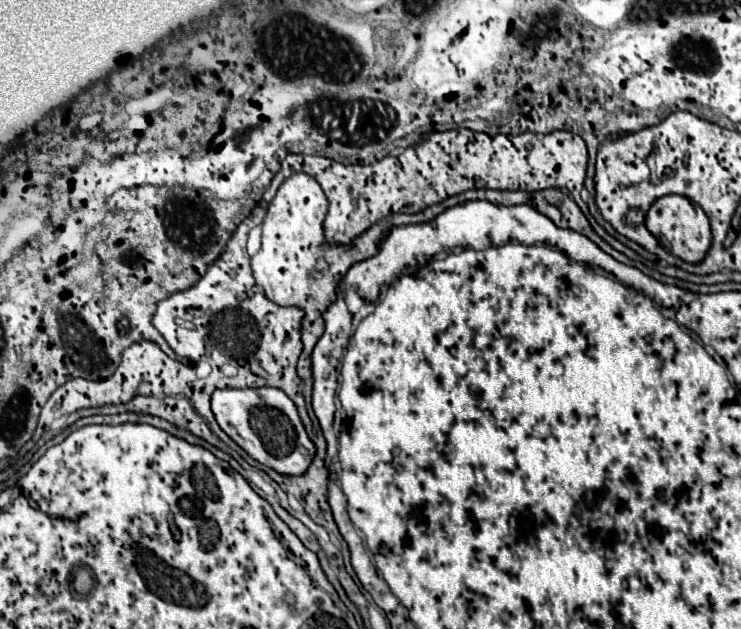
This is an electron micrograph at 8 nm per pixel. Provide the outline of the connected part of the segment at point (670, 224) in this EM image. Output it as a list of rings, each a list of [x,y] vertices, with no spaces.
[[[667,194],[653,202],[645,216],[647,230],[659,240],[659,244],[685,262],[701,262],[711,244],[711,228],[709,218],[701,210],[701,206],[693,204],[689,198],[679,194]]]

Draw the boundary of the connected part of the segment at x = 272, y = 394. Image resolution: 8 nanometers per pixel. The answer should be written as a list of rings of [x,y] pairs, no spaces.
[[[267,386],[215,390],[211,396],[211,410],[221,430],[263,466],[287,476],[301,476],[309,468],[315,446],[299,420],[297,406],[283,390]]]

